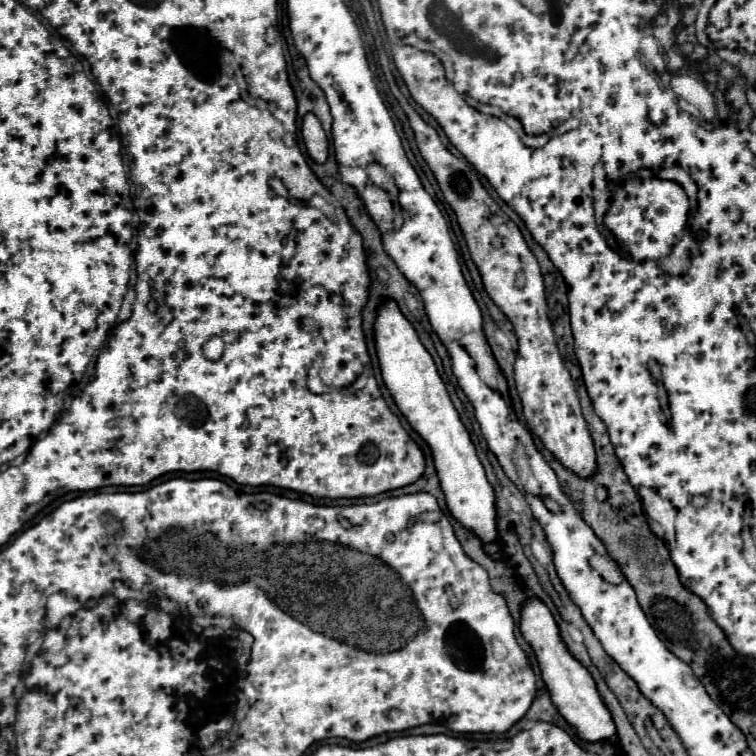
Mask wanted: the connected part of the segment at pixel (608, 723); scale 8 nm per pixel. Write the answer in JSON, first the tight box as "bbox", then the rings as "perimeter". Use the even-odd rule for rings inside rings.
{"bbox":[521,600,617,744],"perimeter":[[[525,600],[523,602],[523,606],[521,606],[521,634],[533,646],[533,650],[537,654],[543,682],[547,684],[551,700],[557,706],[557,710],[561,712],[561,716],[571,726],[577,728],[577,734],[583,740],[589,740],[589,742],[611,740],[613,744],[617,744],[613,718],[611,718],[607,706],[603,704],[603,700],[599,698],[599,692],[595,690],[595,682],[593,682],[591,674],[587,672],[587,668],[581,662],[571,658],[569,650],[563,646],[563,640],[559,638],[559,628],[555,626],[555,620],[553,620],[549,608],[541,600]]]}

